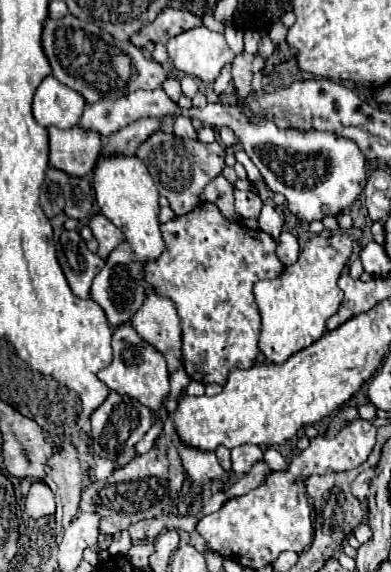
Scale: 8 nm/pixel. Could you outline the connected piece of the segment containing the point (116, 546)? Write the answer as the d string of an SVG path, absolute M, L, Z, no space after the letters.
M123 530L121 534L113 536L111 540L111 546L109 546L109 554L111 556L117 556L117 554L127 554L131 548L131 538L129 538L129 532Z

